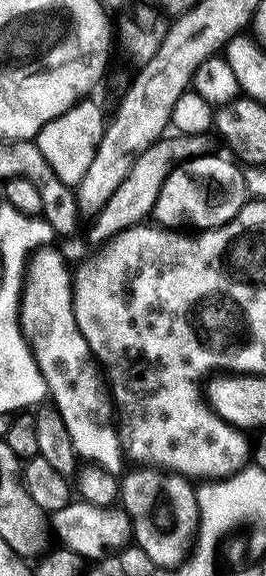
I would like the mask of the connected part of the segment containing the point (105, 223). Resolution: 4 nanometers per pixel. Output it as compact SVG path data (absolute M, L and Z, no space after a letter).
M175 134L172 135L172 138L170 137L161 138L143 152L140 160L133 163L130 175L122 181L117 191L114 191L114 194L107 201L106 207L96 215L90 233L92 236L98 238L98 241L110 239L117 235L117 233L120 233L121 230L139 224L145 218L143 216L149 214L163 183L162 172L160 173L159 169L160 161L165 165L165 170L170 171L189 159L205 156L213 150L211 149L212 141L209 134L200 134L198 136Z

